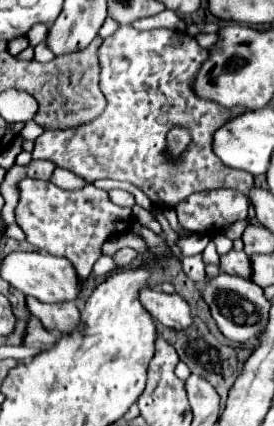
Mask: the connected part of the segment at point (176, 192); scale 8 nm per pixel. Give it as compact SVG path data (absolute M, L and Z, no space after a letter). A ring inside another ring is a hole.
M120 26L118 30L109 35L103 45L99 47L99 63L101 63L101 91L107 99L105 111L79 127L69 129L47 129L43 135L35 139L33 157L35 159L49 159L57 167L69 169L81 177L85 177L89 183L95 179L121 179L137 185L155 207L169 209L175 207L179 201L187 199L193 193L211 191L211 189L235 189L241 193L247 193L255 179L247 171L231 169L227 167L215 153L213 153L213 133L217 127L227 123L231 117L243 113L243 111L227 111L225 107L219 107L217 103L211 103L207 99L199 99L191 91L191 83L195 77L195 71L199 69L199 63L207 59L207 51L187 33L177 33L171 29L153 29L138 31L132 26ZM183 125L191 127L193 143L187 147L187 151L177 159L169 161L163 157L165 135L171 127Z

